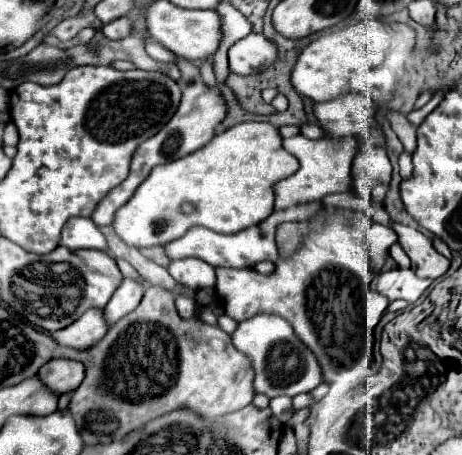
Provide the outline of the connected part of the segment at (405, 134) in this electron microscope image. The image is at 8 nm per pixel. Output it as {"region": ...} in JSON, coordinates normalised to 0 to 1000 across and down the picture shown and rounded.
{"region":[[[833,244],[833,255],[870,312],[874,325],[892,341],[900,325],[903,281],[881,264],[872,248]]]}

